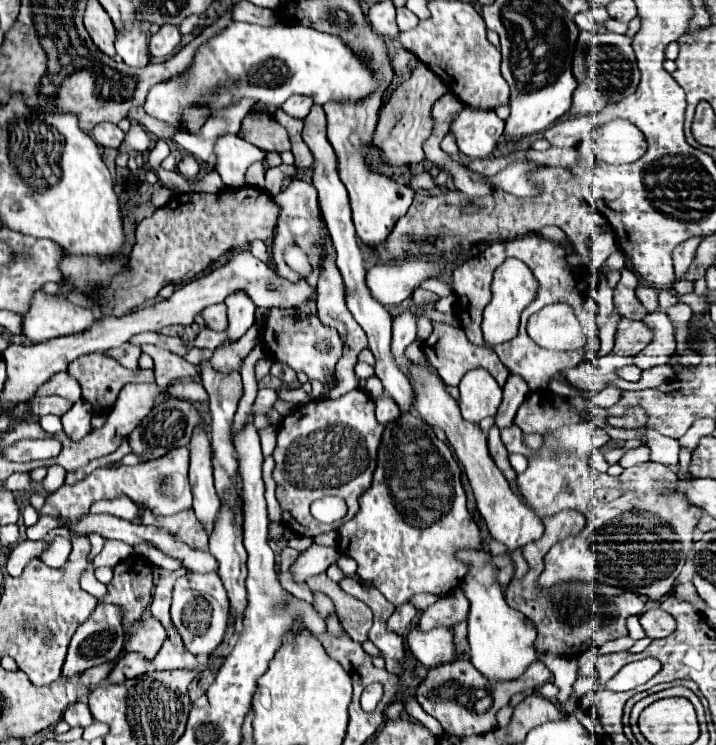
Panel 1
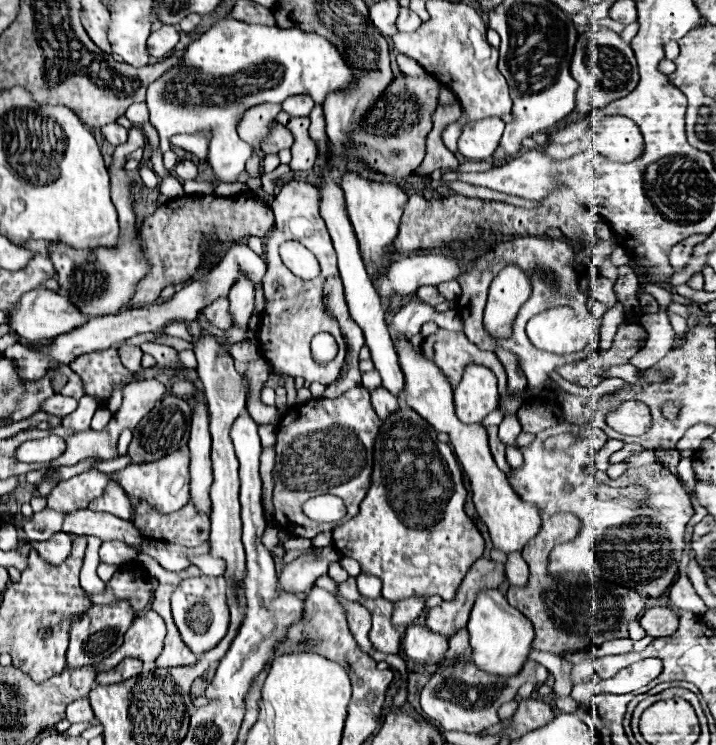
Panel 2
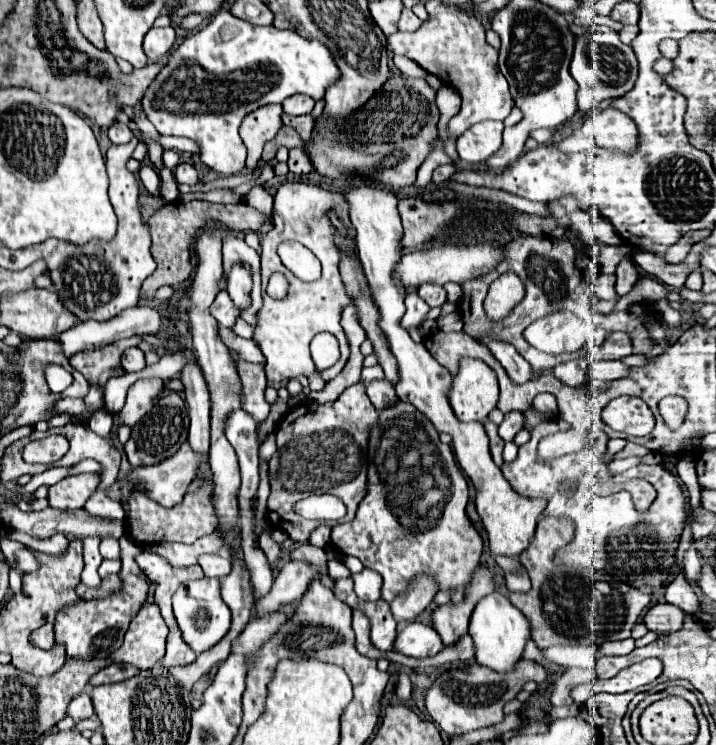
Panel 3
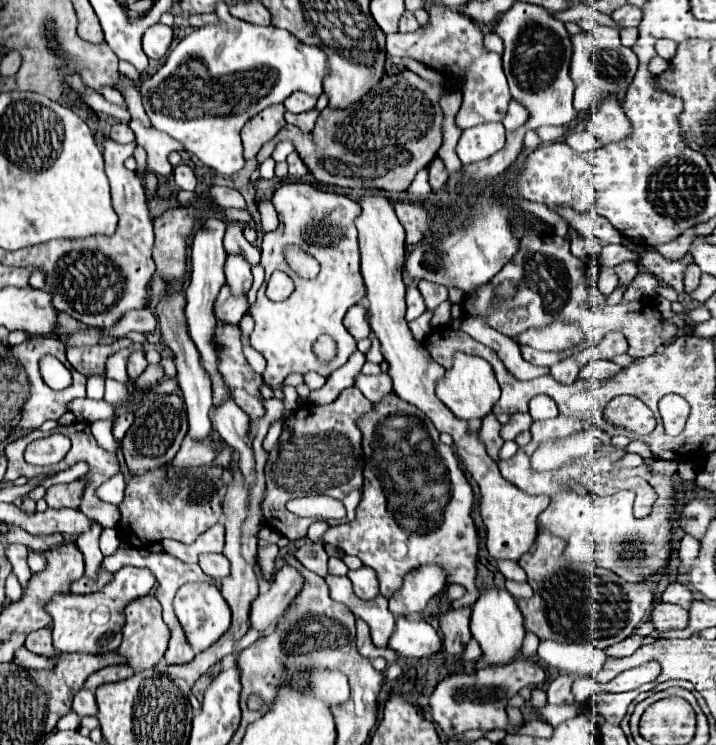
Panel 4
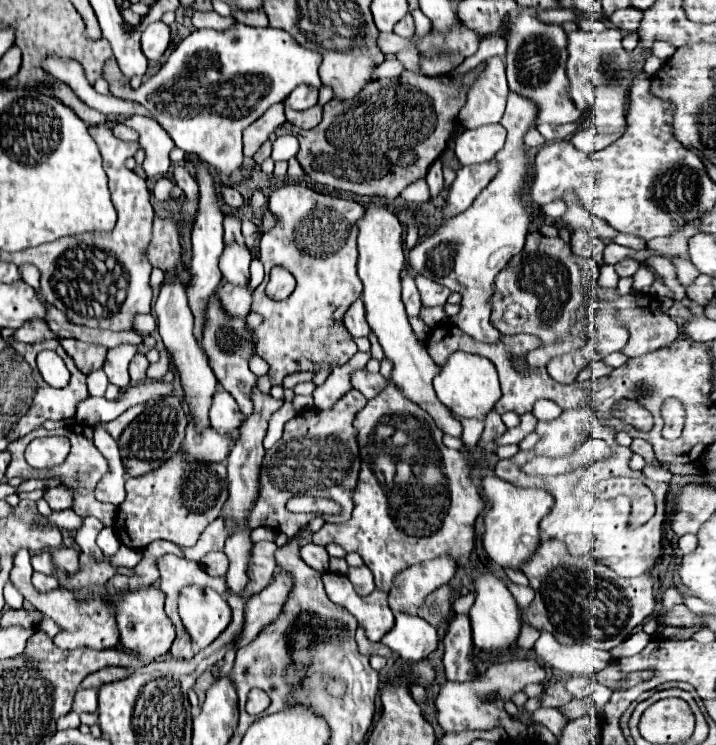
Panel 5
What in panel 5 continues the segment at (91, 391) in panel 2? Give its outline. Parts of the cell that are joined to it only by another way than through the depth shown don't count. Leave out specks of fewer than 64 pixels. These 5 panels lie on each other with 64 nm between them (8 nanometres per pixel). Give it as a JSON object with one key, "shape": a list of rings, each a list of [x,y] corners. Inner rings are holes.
{"shape":[[[60,338],[60,342],[80,372],[90,374],[90,372],[100,370],[104,366],[104,358],[106,358],[108,348],[98,346],[98,344],[80,342],[76,338]]]}

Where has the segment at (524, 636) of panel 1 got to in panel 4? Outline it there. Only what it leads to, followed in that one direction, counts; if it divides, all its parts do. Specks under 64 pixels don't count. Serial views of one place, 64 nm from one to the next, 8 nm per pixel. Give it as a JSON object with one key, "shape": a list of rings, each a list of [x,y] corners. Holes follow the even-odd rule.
{"shape":[[[488,588],[486,594],[482,594],[474,608],[472,608],[472,620],[470,620],[470,632],[472,638],[480,644],[482,648],[482,660],[488,666],[506,666],[510,664],[522,648],[522,640],[526,636],[524,630],[524,618],[514,602],[514,598],[498,588]]]}

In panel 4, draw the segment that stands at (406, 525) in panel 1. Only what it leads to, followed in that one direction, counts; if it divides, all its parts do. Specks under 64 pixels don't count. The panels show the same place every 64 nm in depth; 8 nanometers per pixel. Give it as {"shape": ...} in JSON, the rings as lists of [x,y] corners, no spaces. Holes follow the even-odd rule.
{"shape":[[[390,394],[382,402],[374,404],[374,410],[364,418],[360,418],[358,426],[364,432],[362,448],[366,462],[362,500],[356,508],[356,518],[352,522],[330,526],[326,530],[324,544],[340,548],[344,554],[358,556],[364,562],[364,566],[374,568],[380,580],[380,594],[384,598],[392,598],[402,588],[404,576],[410,574],[412,570],[426,564],[436,564],[446,570],[446,584],[460,584],[466,590],[460,602],[454,604],[456,608],[476,602],[478,590],[474,582],[476,582],[478,534],[470,518],[474,494],[454,450],[440,442],[438,438],[440,432],[432,426],[432,422],[424,416],[424,412],[400,400],[396,394]]]}

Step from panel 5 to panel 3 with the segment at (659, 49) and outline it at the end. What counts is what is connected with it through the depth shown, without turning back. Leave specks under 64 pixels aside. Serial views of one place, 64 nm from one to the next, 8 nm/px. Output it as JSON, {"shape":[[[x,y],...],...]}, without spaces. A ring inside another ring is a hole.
{"shape":[[[667,38],[660,42],[660,52],[662,52],[662,56],[664,56],[664,58],[672,60],[672,58],[676,58],[678,51],[679,46],[676,40]]]}

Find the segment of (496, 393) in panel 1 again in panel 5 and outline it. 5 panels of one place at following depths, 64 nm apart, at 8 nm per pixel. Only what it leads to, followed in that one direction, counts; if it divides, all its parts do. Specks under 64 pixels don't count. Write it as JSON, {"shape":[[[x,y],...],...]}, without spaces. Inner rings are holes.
{"shape":[[[454,352],[448,358],[446,366],[442,366],[442,372],[434,378],[434,390],[438,400],[462,418],[484,418],[500,398],[498,374],[492,362],[468,352]]]}

